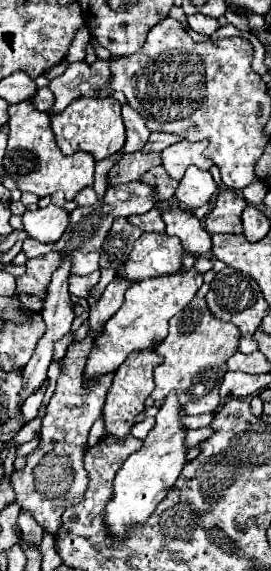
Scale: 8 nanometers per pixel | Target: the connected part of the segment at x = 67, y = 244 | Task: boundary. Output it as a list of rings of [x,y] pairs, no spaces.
[[[130,181],[124,185],[116,185],[116,189],[110,189],[108,195],[104,199],[98,199],[92,207],[76,207],[70,213],[70,221],[72,227],[68,227],[68,233],[64,233],[64,237],[60,237],[60,241],[56,243],[40,243],[36,239],[26,239],[24,241],[24,253],[26,257],[38,257],[44,251],[52,251],[52,249],[60,249],[60,253],[64,253],[64,257],[72,257],[72,273],[76,275],[90,275],[92,271],[98,269],[98,259],[100,259],[100,247],[104,237],[108,235],[112,223],[116,217],[130,217],[130,215],[144,215],[150,209],[154,209],[158,205],[156,197],[154,197],[154,189],[152,185],[144,185],[142,181]]]

